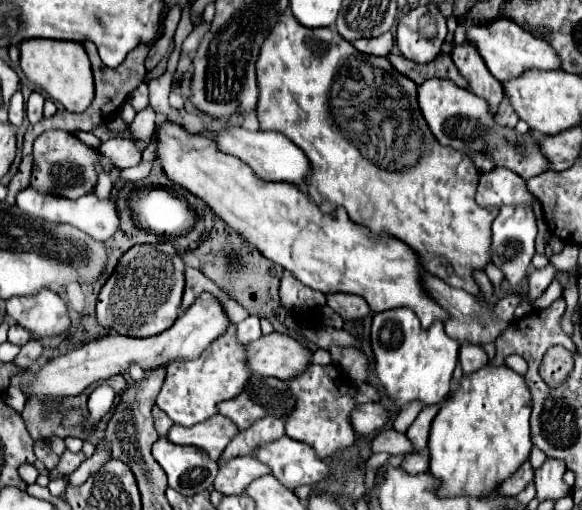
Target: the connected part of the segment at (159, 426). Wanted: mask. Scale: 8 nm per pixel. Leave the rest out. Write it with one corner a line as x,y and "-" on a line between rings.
154,407
152,409
152,417
154,417
154,427
156,427
156,431
158,431
158,435
162,437
174,423
168,419
168,415
166,413
162,413
158,407

